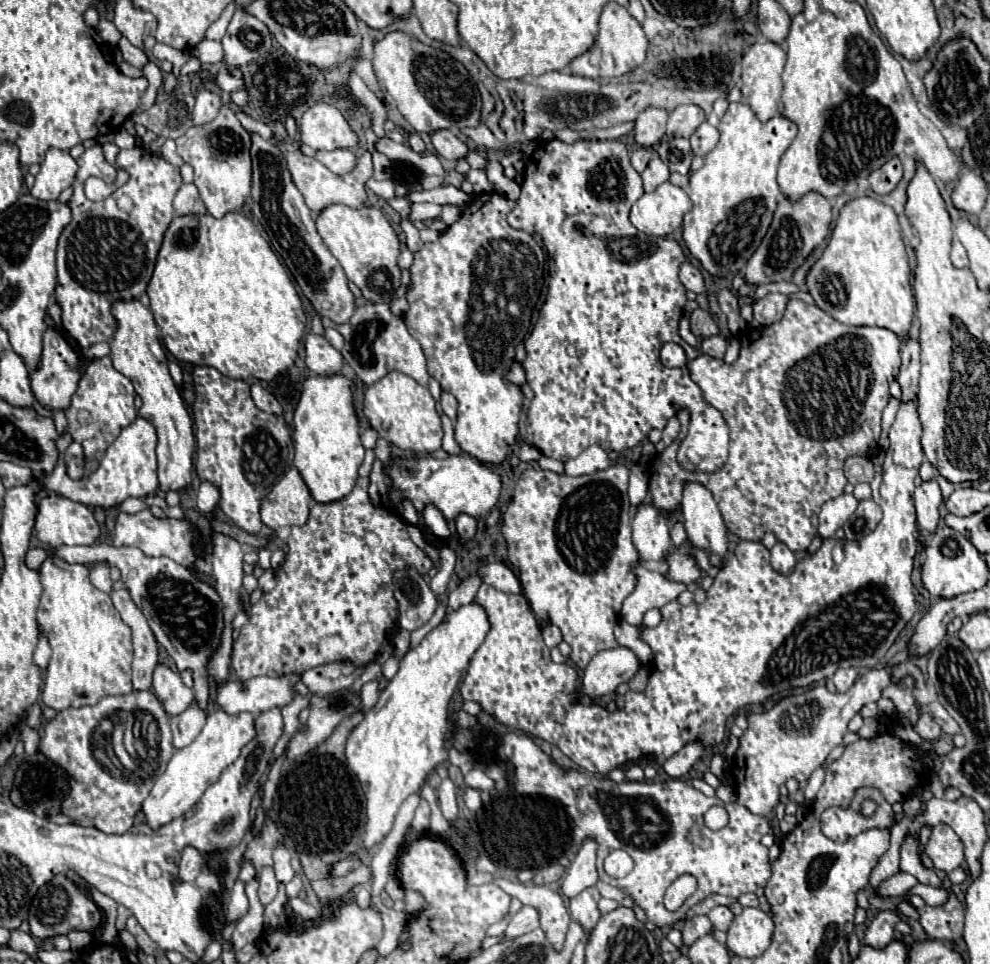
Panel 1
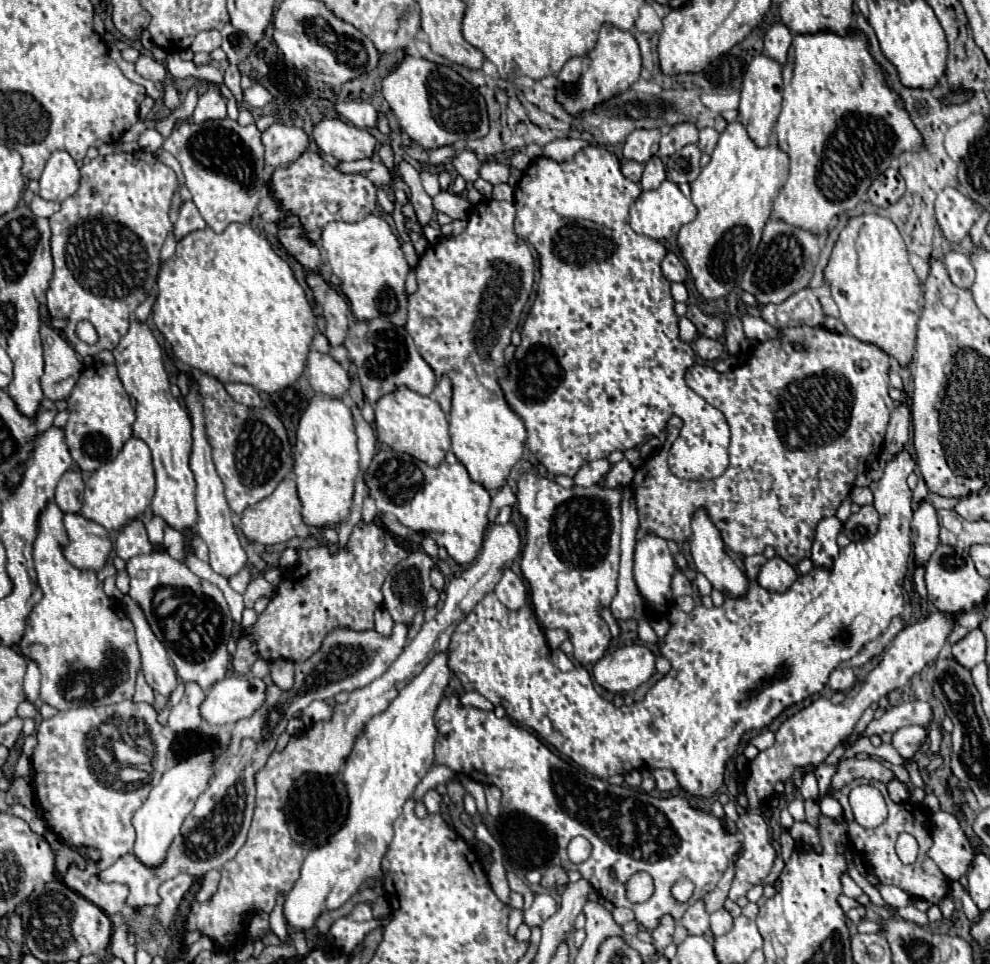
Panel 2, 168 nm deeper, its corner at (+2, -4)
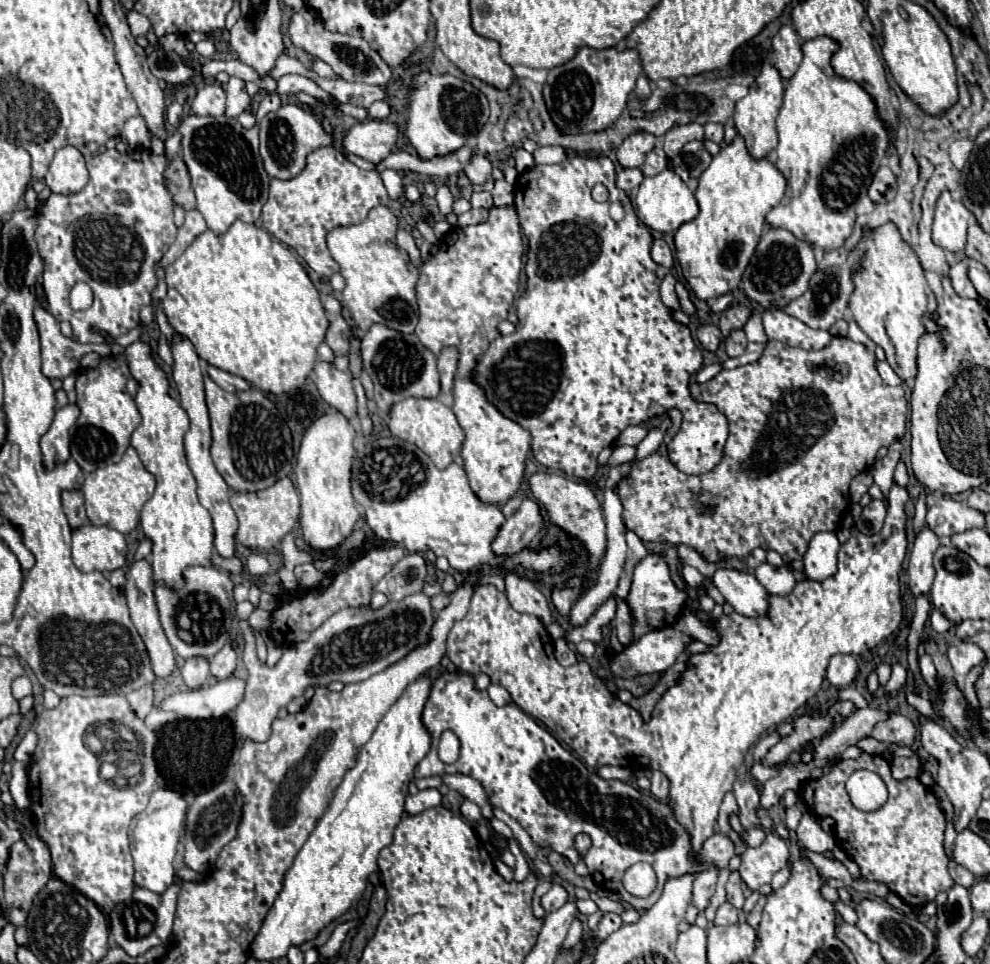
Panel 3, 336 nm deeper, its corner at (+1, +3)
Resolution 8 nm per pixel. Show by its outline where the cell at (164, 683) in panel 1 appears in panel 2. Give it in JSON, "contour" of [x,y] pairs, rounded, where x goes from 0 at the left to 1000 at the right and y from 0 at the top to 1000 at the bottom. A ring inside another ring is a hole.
{"contour":[[[130,618],[124,620],[124,631],[136,647],[138,668],[140,668],[140,676],[142,676],[142,693],[144,693],[148,710],[163,722],[171,724],[179,712],[179,699],[177,699],[177,693],[169,680],[167,670],[153,656],[151,647],[144,641],[142,631]]]}

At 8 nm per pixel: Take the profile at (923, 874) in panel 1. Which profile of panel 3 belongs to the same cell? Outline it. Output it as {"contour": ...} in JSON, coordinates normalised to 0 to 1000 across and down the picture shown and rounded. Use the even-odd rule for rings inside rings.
{"contour":[[[871,781],[867,787],[848,787],[832,806],[814,810],[806,825],[820,845],[842,850],[844,874],[857,885],[859,891],[865,893],[871,914],[893,916],[901,926],[921,941],[933,941],[935,937],[943,935],[949,924],[960,924],[964,920],[964,914],[960,916],[958,891],[954,885],[956,848],[943,821],[931,814],[927,806],[911,810],[903,808],[895,785]],[[865,798],[883,800],[895,812],[897,831],[891,839],[873,843],[857,829],[853,810]]]}

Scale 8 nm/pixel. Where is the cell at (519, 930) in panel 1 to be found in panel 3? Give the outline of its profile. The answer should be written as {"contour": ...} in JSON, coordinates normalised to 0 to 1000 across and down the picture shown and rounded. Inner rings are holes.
{"contour":[[[560,916],[558,922],[547,930],[547,941],[552,947],[558,947],[558,945],[566,943],[572,935],[574,935],[574,924],[568,918]]]}

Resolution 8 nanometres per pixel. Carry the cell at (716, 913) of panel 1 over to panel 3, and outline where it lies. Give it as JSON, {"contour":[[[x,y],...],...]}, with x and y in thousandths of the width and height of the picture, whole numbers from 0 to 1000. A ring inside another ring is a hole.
{"contour":[[[731,937],[721,953],[721,960],[741,960],[745,957],[745,943],[739,941],[737,937]]]}

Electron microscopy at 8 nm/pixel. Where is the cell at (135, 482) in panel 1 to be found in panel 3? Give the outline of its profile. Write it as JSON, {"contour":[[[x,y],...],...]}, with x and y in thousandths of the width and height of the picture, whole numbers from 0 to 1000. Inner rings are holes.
{"contour":[[[129,464],[121,480],[109,482],[95,491],[87,491],[87,497],[83,501],[83,511],[91,545],[107,545],[125,555],[133,553],[139,547],[141,530],[145,522],[154,516],[156,505],[158,497],[145,487],[139,470],[133,464]]]}

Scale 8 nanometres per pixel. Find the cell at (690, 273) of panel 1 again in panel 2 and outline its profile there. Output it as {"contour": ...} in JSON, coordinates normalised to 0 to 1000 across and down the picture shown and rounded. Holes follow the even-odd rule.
{"contour":[[[676,261],[670,268],[668,280],[674,286],[674,290],[678,290],[678,293],[692,293],[694,290],[694,278],[688,274],[688,270],[680,261]]]}

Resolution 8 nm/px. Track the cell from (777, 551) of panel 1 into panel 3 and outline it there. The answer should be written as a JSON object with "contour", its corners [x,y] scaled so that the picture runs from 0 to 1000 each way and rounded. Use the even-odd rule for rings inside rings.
{"contour":[[[776,584],[768,586],[764,592],[762,592],[764,601],[774,609],[774,613],[778,617],[798,617],[802,607],[804,607],[804,601],[802,601],[802,594],[798,592],[796,586],[792,588],[780,588]]]}

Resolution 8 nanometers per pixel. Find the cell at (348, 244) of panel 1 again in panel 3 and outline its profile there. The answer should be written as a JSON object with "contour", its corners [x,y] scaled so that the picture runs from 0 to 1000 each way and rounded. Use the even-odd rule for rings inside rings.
{"contour":[[[384,213],[378,215],[366,231],[358,235],[341,235],[329,246],[331,258],[349,289],[349,298],[345,302],[347,316],[354,321],[356,331],[366,343],[384,335],[404,345],[418,345],[422,335],[420,294],[424,281],[416,275],[412,262],[400,254],[400,235],[402,227],[398,221]]]}

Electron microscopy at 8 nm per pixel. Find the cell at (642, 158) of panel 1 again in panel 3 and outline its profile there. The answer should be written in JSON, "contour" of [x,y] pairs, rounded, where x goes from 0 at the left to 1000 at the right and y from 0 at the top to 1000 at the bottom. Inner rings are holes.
{"contour":[[[626,175],[622,182],[622,194],[626,194],[632,200],[638,200],[646,190],[651,182],[646,175]]]}

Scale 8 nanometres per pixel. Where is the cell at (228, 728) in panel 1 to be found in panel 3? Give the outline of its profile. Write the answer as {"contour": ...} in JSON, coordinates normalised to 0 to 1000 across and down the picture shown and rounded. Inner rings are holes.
{"contour":[[[162,816],[152,827],[149,837],[133,850],[131,856],[131,883],[135,889],[135,916],[139,920],[145,920],[149,924],[168,924],[176,916],[176,887],[180,879],[182,862],[186,860],[186,848],[188,848],[188,829],[184,823],[174,821],[170,816]]]}

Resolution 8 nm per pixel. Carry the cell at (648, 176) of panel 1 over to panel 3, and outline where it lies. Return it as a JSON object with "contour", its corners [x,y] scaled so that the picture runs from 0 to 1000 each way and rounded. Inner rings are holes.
{"contour":[[[665,144],[663,152],[653,161],[653,167],[648,171],[648,179],[653,184],[659,184],[659,182],[665,182],[667,177],[671,177],[673,173],[675,173],[675,163],[669,157],[669,144]]]}

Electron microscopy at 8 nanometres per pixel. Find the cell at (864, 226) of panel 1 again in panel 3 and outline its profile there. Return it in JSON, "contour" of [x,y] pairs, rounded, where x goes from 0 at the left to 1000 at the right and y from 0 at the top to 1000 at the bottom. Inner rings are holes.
{"contour":[[[901,231],[877,240],[867,254],[873,260],[871,283],[861,287],[865,300],[859,308],[859,323],[867,339],[895,366],[895,374],[911,395],[925,391],[925,360],[933,345],[949,343],[945,335],[945,308],[935,294],[933,279],[921,256],[909,246]]]}

